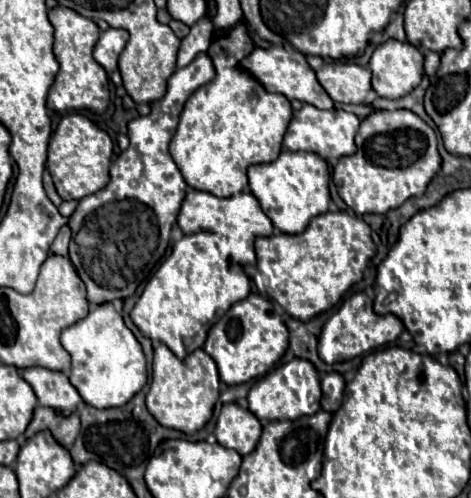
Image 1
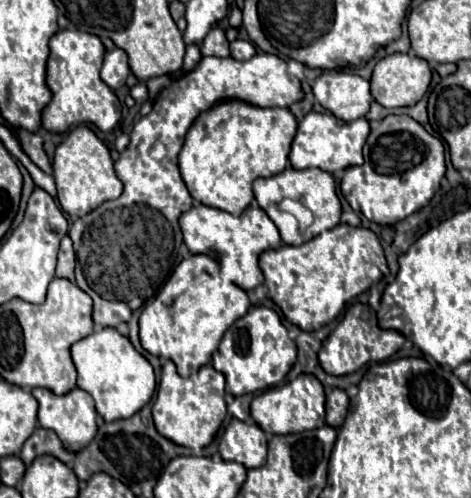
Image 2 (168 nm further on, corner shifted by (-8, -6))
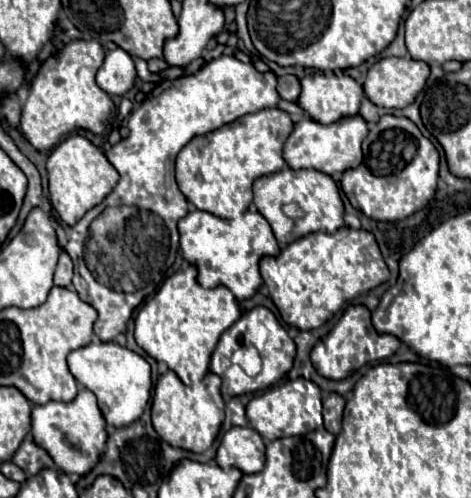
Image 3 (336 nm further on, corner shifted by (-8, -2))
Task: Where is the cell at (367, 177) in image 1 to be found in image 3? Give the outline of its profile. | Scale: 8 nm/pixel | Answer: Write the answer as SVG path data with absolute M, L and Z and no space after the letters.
M384 115L370 129L368 137L364 139L362 165L356 169L344 171L340 187L351 205L358 211L362 211L366 217L370 217L374 221L398 221L398 219L406 219L408 215L412 215L428 205L428 201L436 193L438 163L440 163L440 155L438 155L436 147L418 131L418 127L410 119L396 117L396 115Z

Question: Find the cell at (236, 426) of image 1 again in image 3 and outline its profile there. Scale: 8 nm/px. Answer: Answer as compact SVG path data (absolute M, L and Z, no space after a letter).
M232 427L224 433L215 458L208 463L236 467L244 475L258 473L264 467L264 439L252 427Z

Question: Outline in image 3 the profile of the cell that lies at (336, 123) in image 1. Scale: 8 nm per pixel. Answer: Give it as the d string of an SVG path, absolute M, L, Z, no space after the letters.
M360 115L344 117L332 125L322 125L304 117L294 127L292 135L284 145L284 159L292 169L316 169L326 175L334 175L338 171L342 173L346 169L358 167L364 161L362 143L366 135L368 135L368 127Z

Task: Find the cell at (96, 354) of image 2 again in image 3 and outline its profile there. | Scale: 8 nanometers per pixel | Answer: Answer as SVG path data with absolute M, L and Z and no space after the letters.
M92 341L90 345L80 347L68 355L68 367L74 379L96 395L98 407L108 425L126 427L134 423L146 409L150 399L150 389L152 389L150 365L134 351L118 343Z

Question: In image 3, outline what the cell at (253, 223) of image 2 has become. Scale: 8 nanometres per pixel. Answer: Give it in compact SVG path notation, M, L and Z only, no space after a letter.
M190 211L178 221L180 249L188 263L196 265L198 283L202 287L228 287L238 301L250 299L262 285L258 263L262 257L276 257L280 253L276 237L268 221L256 211L246 211L238 219L220 219L206 211Z

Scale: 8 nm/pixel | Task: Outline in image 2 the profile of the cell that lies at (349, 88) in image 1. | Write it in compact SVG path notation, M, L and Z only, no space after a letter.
M324 71L312 85L312 93L318 103L344 121L366 117L372 103L370 83L344 71Z

